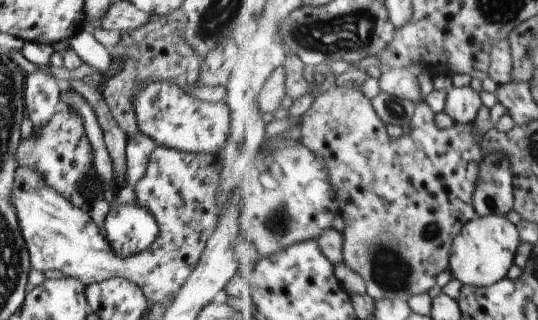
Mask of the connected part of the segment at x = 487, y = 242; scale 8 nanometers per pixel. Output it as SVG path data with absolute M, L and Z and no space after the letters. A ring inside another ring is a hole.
M504 215L478 216L472 219L455 238L451 248L450 270L455 279L464 285L489 287L505 279L515 264L522 234L519 224L511 223Z

